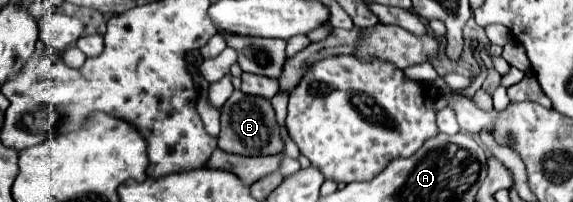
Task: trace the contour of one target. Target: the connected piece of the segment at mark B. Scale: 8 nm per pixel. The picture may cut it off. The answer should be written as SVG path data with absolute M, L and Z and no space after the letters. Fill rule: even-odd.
M233 91L221 107L221 133L217 145L235 155L279 155L283 151L283 141L279 137L279 125L271 101Z

